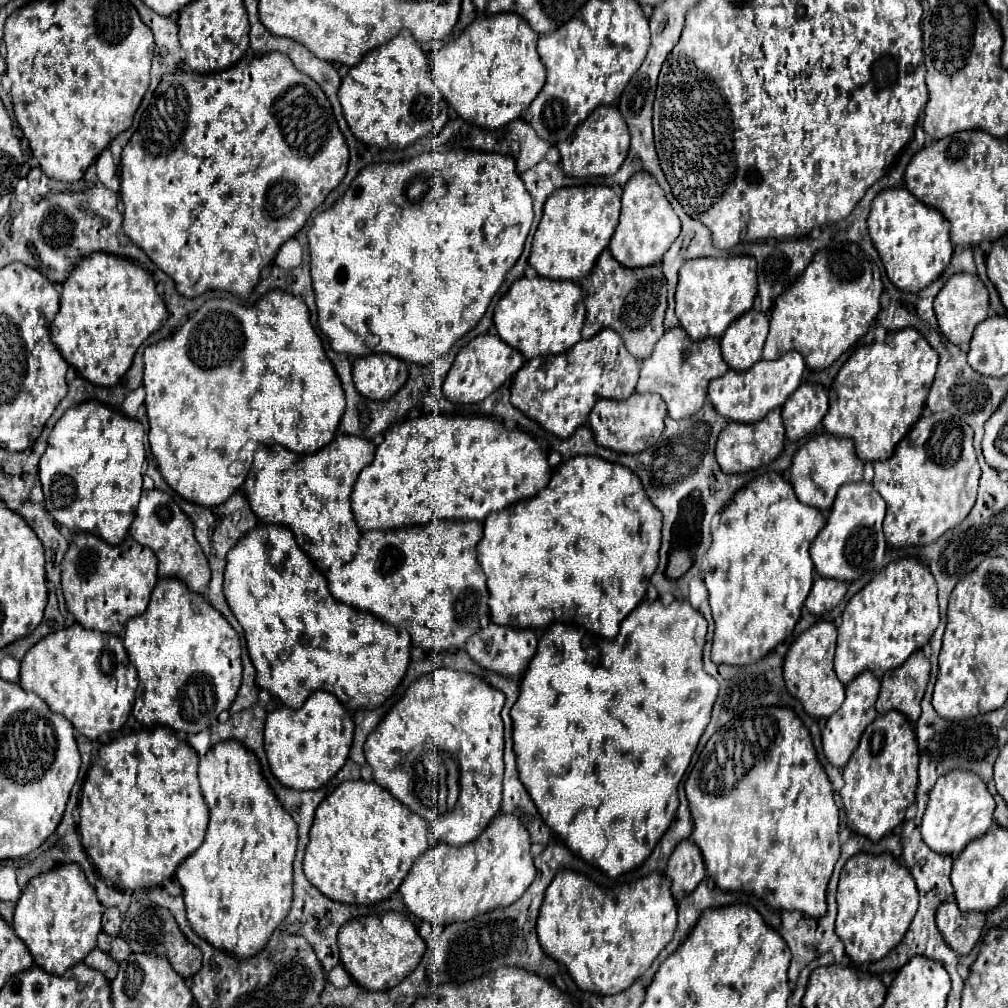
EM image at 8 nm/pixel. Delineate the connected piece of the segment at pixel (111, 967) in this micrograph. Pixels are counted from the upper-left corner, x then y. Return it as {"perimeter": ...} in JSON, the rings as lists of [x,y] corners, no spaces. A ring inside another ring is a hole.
{"perimeter":[[[94,948],[94,950],[86,956],[84,964],[90,966],[90,968],[100,970],[108,980],[112,980],[112,978],[116,976],[116,970],[118,970],[118,962],[112,962],[112,958],[108,958],[100,948]]]}

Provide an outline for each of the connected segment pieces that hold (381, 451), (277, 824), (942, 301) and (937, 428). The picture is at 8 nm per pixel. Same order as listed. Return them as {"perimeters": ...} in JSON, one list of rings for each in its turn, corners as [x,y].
{"perimeters":[[[[428,413],[424,416],[418,416],[414,420],[400,420],[394,422],[386,432],[384,432],[384,442],[376,448],[376,456],[374,462],[364,468],[354,484],[354,492],[352,492],[352,510],[356,516],[356,522],[360,526],[360,530],[390,530],[390,528],[404,528],[404,526],[412,526],[412,524],[426,524],[430,520],[478,520],[482,522],[488,512],[492,510],[500,510],[506,508],[510,504],[514,504],[516,500],[524,500],[524,498],[532,498],[536,496],[550,478],[550,464],[546,460],[546,454],[540,450],[541,447],[537,440],[524,430],[515,428],[508,429],[502,422],[496,422],[486,416],[480,415],[459,415],[449,413]]],[[[224,740],[214,744],[200,758],[200,786],[210,808],[210,824],[202,846],[188,856],[176,870],[176,880],[184,888],[186,916],[192,930],[216,948],[228,950],[238,958],[250,958],[266,946],[276,926],[290,912],[292,904],[292,862],[298,844],[298,830],[292,816],[276,802],[258,758],[242,742]]],[[[952,274],[934,300],[934,312],[942,334],[956,346],[966,346],[978,322],[988,316],[988,290],[976,274]]],[[[950,412],[922,416],[896,444],[888,460],[874,462],[872,486],[886,502],[884,536],[890,546],[924,546],[958,526],[976,502],[980,466],[972,448],[974,432]]]]}

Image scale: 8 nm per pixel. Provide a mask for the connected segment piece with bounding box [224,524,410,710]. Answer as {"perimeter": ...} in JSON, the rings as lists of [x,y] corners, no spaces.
{"perimeter":[[[258,524],[256,528],[252,528],[248,534],[244,534],[244,538],[228,552],[226,558],[226,570],[224,570],[224,594],[226,594],[226,602],[230,604],[230,610],[234,612],[236,620],[240,622],[240,626],[244,628],[246,634],[246,644],[248,644],[248,652],[252,658],[252,664],[256,668],[256,684],[260,688],[266,688],[272,692],[272,696],[276,696],[282,704],[290,706],[290,708],[298,708],[304,704],[304,700],[316,692],[316,690],[326,690],[336,694],[336,698],[348,708],[348,710],[358,710],[358,708],[376,708],[380,706],[392,692],[394,688],[400,684],[402,676],[406,674],[408,662],[410,662],[410,638],[408,632],[400,632],[396,630],[392,624],[388,622],[380,622],[374,614],[368,614],[364,610],[356,610],[352,606],[344,606],[340,602],[336,602],[330,592],[328,592],[328,584],[326,578],[320,570],[316,570],[316,566],[312,566],[312,560],[308,558],[308,554],[304,554],[304,550],[298,546],[298,542],[294,540],[292,530],[288,530],[286,526],[276,526],[276,524]]]}

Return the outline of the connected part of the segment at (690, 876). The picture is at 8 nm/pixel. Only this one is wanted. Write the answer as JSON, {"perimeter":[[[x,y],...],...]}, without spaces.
{"perimeter":[[[690,838],[674,848],[666,866],[666,876],[672,880],[672,894],[676,900],[690,894],[706,876],[702,852]]]}

